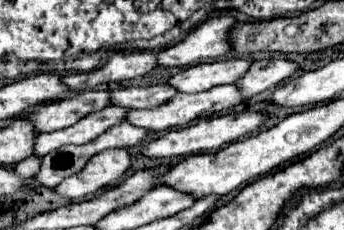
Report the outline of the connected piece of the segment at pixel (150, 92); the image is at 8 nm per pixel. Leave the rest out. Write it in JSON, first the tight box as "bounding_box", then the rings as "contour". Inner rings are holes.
{"bounding_box":[110,84,174,108],"contour":[[[164,84],[146,86],[146,88],[120,88],[110,92],[110,106],[120,108],[156,108],[174,96],[174,88],[166,88]]]}

